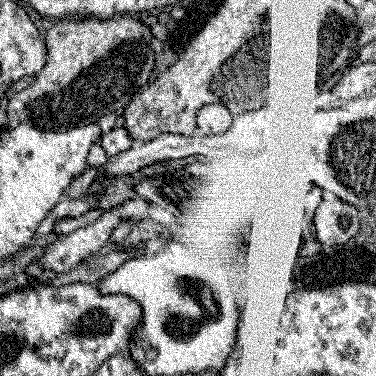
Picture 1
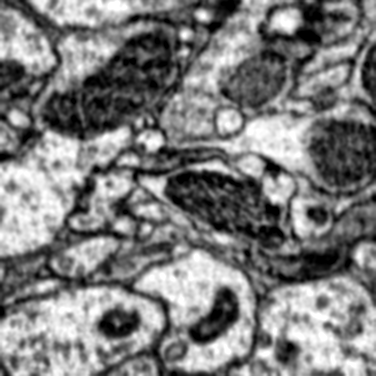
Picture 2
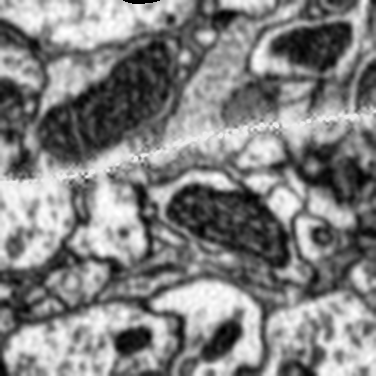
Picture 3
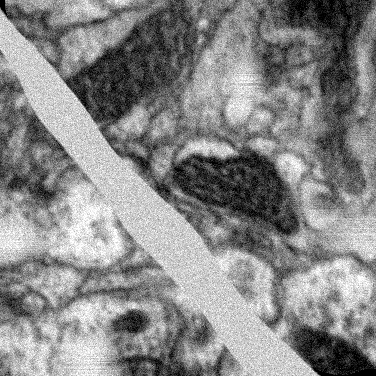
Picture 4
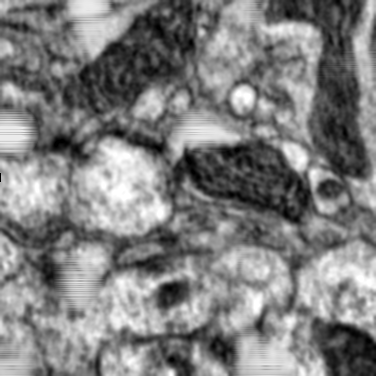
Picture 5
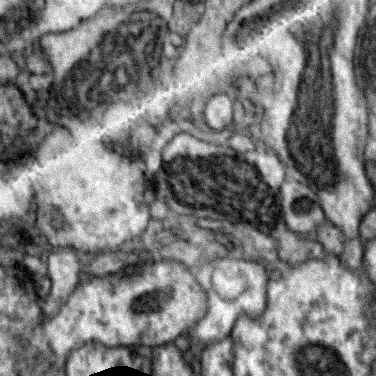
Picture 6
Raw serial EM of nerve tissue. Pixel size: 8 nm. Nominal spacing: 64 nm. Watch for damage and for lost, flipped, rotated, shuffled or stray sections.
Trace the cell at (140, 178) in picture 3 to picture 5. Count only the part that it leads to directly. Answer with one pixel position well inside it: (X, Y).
(135, 132)

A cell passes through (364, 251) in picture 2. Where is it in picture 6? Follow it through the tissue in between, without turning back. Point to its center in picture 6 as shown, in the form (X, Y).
(329, 236)

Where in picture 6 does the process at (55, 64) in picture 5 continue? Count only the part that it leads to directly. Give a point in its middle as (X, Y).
(42, 83)

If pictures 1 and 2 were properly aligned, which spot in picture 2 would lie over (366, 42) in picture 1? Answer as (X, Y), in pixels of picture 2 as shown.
(344, 39)

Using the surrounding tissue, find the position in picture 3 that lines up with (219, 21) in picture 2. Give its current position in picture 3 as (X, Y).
(215, 43)

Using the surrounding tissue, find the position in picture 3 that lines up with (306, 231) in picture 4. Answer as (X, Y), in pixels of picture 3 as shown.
(300, 264)

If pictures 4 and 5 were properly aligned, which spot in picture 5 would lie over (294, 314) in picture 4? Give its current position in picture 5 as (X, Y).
(305, 304)

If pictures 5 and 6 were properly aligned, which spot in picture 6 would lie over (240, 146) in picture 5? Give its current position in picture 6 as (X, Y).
(216, 158)

